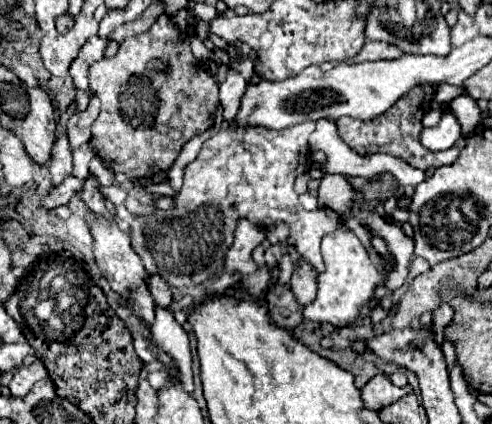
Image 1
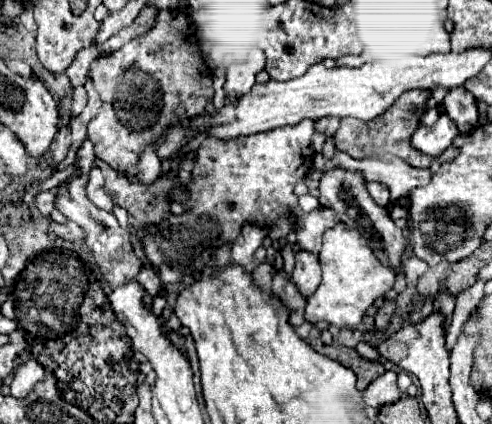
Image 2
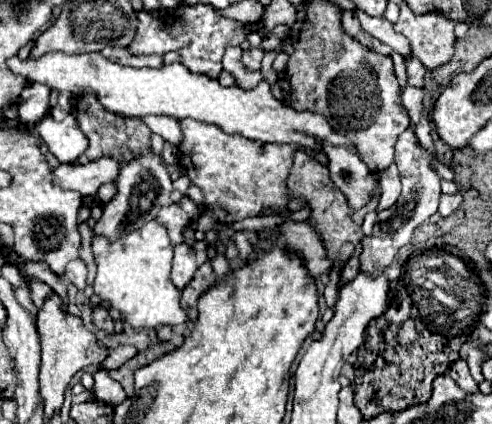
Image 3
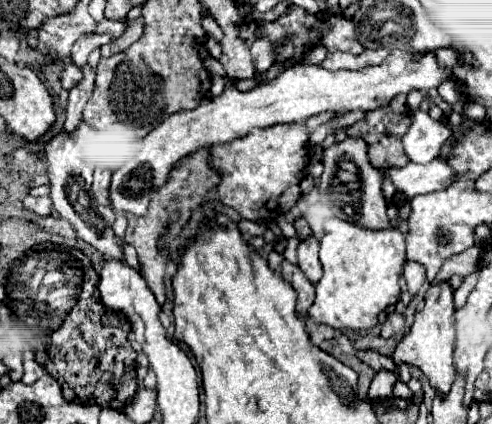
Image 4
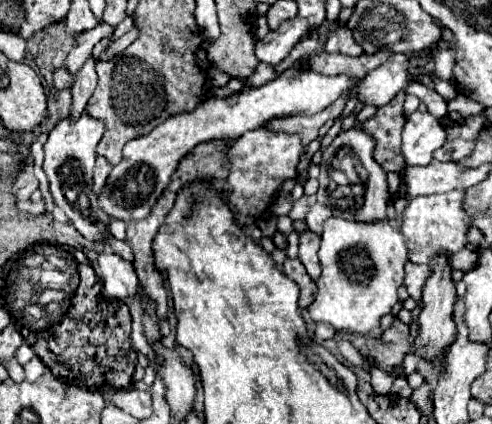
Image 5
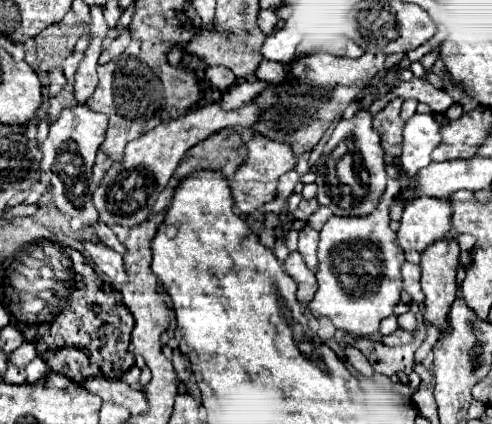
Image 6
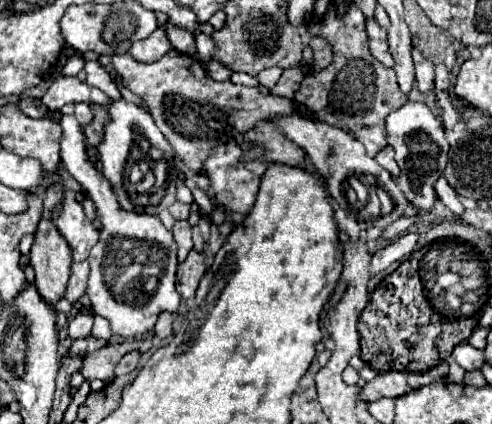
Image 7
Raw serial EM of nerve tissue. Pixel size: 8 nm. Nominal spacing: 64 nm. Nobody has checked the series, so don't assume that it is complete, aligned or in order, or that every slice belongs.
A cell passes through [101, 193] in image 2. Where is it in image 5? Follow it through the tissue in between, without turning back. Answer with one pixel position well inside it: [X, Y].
[102, 168]

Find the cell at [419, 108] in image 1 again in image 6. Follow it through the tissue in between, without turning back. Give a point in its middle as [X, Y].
[388, 123]

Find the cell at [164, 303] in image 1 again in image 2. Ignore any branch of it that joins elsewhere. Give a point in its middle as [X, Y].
[147, 277]

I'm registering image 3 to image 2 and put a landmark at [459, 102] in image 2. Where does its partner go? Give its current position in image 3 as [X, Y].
[32, 102]

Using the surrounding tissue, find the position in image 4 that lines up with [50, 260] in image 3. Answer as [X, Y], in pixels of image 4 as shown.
[441, 260]

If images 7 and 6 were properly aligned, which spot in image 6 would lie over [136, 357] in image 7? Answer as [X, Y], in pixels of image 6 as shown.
[355, 357]

